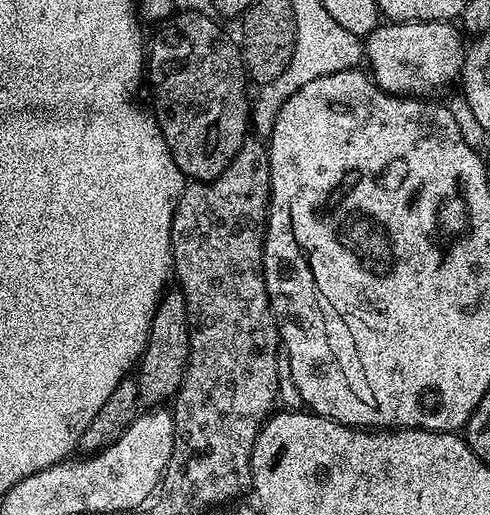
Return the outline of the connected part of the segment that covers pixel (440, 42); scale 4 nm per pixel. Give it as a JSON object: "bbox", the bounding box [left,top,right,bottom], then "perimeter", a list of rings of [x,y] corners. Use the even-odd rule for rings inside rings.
{"bbox":[366,22,466,97],"perimeter":[[[385,22],[366,36],[366,63],[372,66],[371,78],[384,91],[391,95],[406,95],[409,97],[436,97],[439,91],[444,91],[452,82],[460,79],[460,70],[464,64],[466,43],[460,40],[458,32],[452,28],[451,22],[443,23],[393,23]]]}

